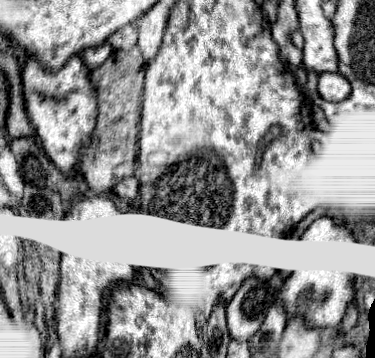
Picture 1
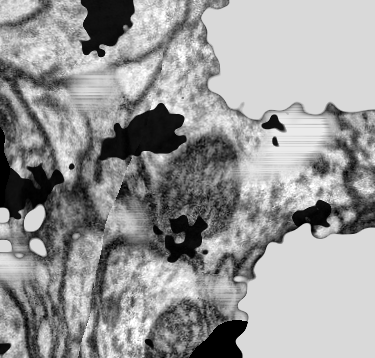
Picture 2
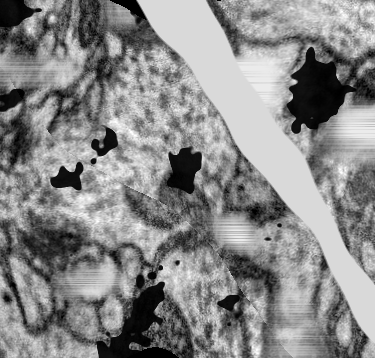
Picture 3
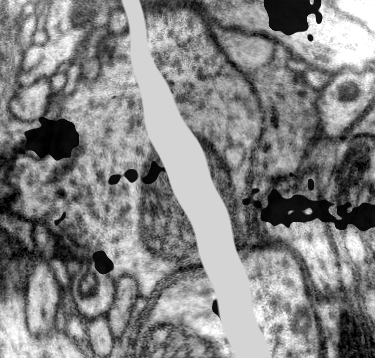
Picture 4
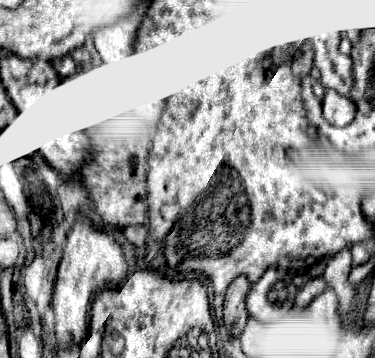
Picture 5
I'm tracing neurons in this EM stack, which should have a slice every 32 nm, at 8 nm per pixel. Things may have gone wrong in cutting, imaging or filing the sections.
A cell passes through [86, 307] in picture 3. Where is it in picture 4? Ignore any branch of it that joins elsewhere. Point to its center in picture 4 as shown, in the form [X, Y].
[77, 328]

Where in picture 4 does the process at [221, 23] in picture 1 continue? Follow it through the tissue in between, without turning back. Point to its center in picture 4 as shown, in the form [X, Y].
[136, 163]

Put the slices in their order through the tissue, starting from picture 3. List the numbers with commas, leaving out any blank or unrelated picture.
3, 4, 5, 2, 1

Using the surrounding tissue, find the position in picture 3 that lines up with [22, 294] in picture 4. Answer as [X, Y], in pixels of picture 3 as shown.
[13, 300]

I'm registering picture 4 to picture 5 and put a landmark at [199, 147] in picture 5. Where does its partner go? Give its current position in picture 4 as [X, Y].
[197, 97]

